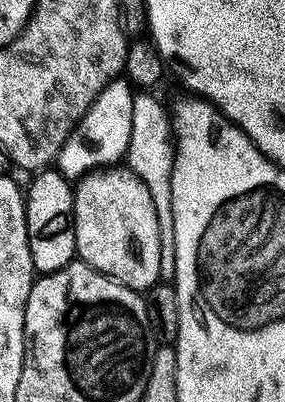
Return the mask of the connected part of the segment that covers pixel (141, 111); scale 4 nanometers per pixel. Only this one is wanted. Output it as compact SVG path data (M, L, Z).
M137 92L133 99L126 163L130 171L137 174L145 183L153 199L155 221L158 223L158 235L161 239L160 279L170 281L175 275L175 235L171 213L170 183L171 167L174 164L172 123L167 108L165 111L156 98L146 93L149 92Z

